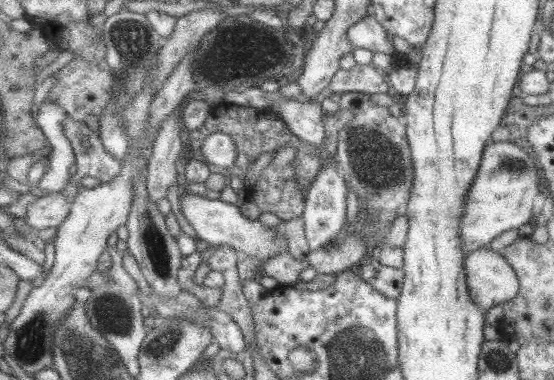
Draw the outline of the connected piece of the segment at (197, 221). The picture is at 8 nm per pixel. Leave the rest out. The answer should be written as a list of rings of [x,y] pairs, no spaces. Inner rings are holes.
[[[186,191],[179,197],[181,211],[185,219],[193,226],[198,237],[217,246],[229,245],[235,247],[241,256],[254,256],[266,263],[271,257],[278,256],[280,252],[287,251],[286,240],[282,227],[267,227],[258,218],[248,219],[242,215],[239,205],[226,195],[218,199],[196,195]]]

